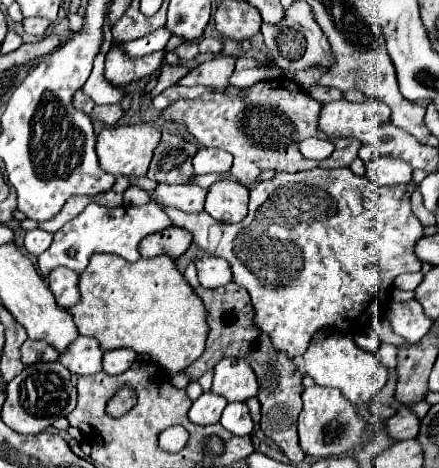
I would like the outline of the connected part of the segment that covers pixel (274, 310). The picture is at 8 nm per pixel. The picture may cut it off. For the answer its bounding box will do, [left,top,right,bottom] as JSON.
[167,168,423,360]

